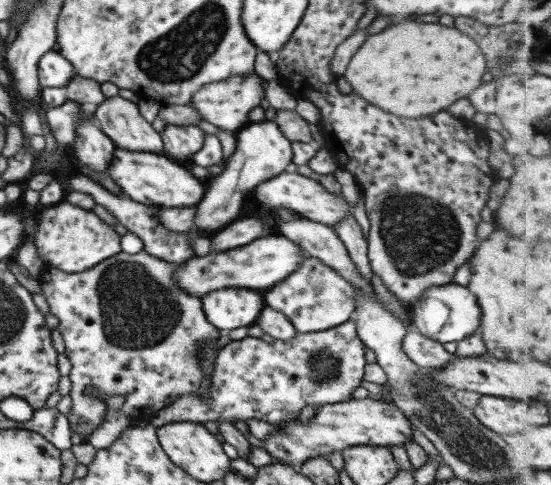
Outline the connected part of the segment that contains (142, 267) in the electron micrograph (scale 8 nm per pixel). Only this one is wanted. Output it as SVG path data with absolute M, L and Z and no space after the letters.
M140 250L135 254L127 254L119 251L117 254L102 260L95 266L82 270L81 272L66 273L55 267L45 266L42 272L38 276L42 295L48 304L50 314L53 314L58 320L56 329L61 335L61 339L65 344L65 356L71 363L71 370L66 376L70 380L68 398L71 400L70 411L65 414L68 420L68 424L73 430L81 436L82 442L87 440L89 433L99 426L99 423L104 419L106 413L106 406L103 400L94 398L84 394L86 387L93 387L98 393L103 393L107 396L117 395L123 398L123 405L120 407L121 412L127 416L154 416L155 410L161 410L163 407L167 407L175 401L175 399L183 396L195 393L199 388L199 382L204 378L203 369L201 369L201 349L209 342L209 340L217 340L219 334L207 319L202 311L200 298L189 296L182 288L179 290L179 286L175 284L172 279L172 274L177 264L171 262L165 262L151 256L148 252Z

